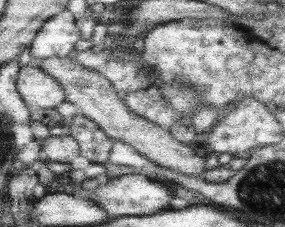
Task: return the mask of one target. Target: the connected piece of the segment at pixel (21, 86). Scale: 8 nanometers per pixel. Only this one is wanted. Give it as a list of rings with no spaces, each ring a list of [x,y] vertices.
[[[31,63],[19,68],[17,90],[22,101],[40,109],[54,109],[65,101],[64,90],[56,79]]]

